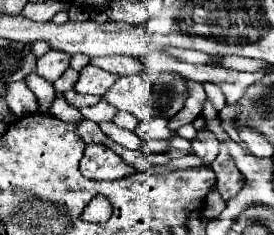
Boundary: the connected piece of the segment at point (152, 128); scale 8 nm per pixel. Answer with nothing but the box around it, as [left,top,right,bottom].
[135,120,171,142]

